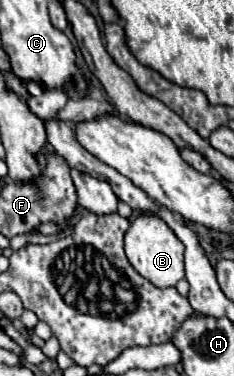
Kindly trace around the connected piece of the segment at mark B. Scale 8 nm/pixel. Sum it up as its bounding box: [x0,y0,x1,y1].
[125,213,185,287]

